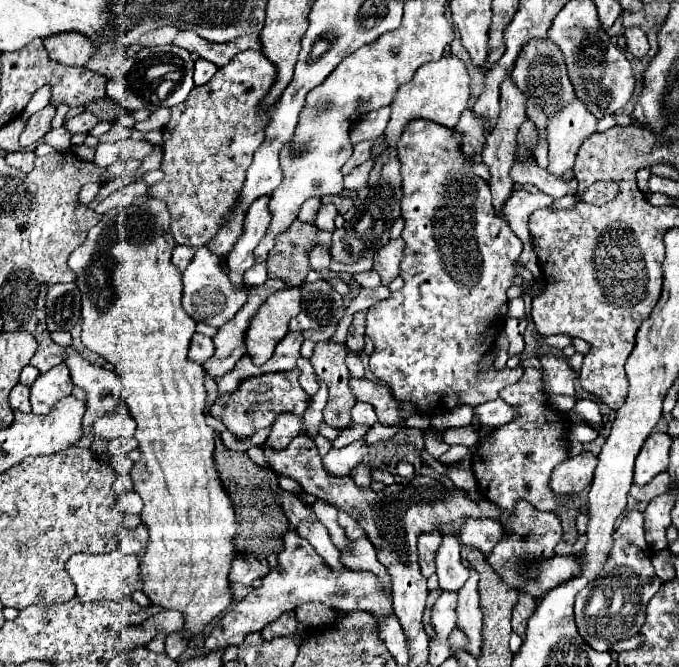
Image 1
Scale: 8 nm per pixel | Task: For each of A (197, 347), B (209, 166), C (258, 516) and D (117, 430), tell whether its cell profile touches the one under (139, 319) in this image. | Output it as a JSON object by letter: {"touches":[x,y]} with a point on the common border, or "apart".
{"A":{"touches":[188,350]},"B":{"touches":[169,216]},"C":{"touches":[226,493]},"D":{"touches":[128,409]}}

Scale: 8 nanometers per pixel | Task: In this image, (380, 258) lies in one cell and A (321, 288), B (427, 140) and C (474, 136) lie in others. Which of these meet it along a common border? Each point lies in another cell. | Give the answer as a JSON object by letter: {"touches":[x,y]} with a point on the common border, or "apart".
{"A":"apart","B":{"touches":[402,255]},"C":"apart"}

